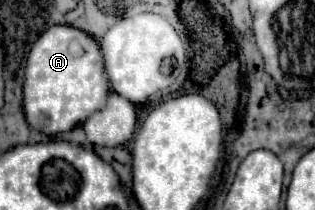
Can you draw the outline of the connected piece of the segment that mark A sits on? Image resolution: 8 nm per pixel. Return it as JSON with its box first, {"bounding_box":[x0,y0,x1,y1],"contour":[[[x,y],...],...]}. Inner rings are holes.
{"bounding_box":[23,26,109,134],"contour":[[[73,26],[47,28],[27,56],[23,110],[31,128],[45,134],[59,134],[83,124],[87,116],[99,112],[109,96],[109,80],[103,68],[99,44]]]}

